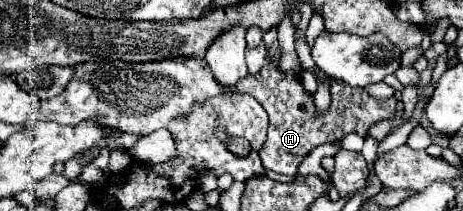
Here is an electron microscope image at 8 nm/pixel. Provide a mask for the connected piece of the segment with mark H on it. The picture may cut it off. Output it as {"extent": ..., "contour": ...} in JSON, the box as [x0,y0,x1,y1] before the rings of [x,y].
{"extent":[231,42,397,176],"contour":[[[273,42],[263,68],[257,74],[249,74],[247,78],[231,86],[233,92],[245,92],[253,96],[269,114],[267,140],[261,148],[261,162],[265,168],[295,176],[299,164],[313,148],[327,142],[339,142],[343,134],[351,134],[351,132],[365,138],[375,122],[387,120],[395,110],[397,104],[395,98],[375,100],[363,88],[351,88],[349,84],[333,80],[329,110],[317,112],[313,94],[309,94],[301,84],[301,72],[283,72],[279,68],[279,58],[281,58],[279,42]]]}

